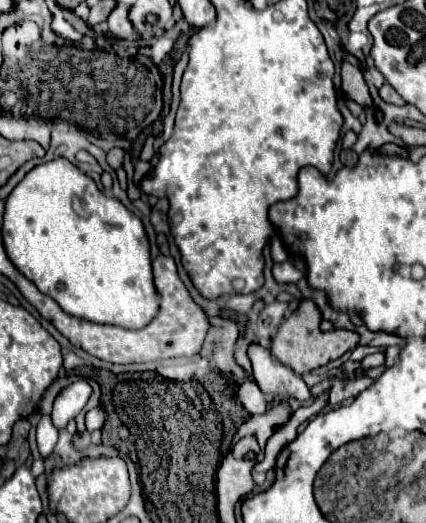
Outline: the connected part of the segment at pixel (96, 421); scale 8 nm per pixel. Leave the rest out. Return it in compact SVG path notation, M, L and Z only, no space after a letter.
M93 408L87 412L85 416L85 424L87 424L87 432L95 432L103 426L103 420L105 420L105 414L101 408Z

